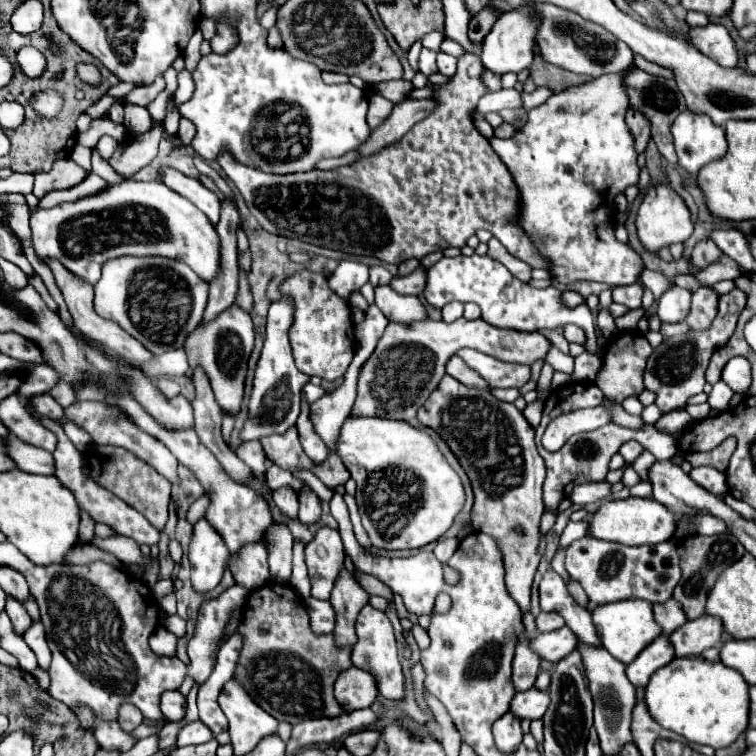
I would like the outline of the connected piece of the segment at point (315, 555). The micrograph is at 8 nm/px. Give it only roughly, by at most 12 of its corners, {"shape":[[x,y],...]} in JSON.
{"shape":[[321,527],[305,547],[311,595],[329,599],[343,569],[337,529]]}

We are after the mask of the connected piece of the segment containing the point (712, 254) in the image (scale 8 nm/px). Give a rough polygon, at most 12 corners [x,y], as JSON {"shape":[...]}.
{"shape":[[711,239],[699,241],[691,255],[697,269],[709,267],[721,257]]}

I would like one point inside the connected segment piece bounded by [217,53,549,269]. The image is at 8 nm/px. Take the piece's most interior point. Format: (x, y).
(439, 184)

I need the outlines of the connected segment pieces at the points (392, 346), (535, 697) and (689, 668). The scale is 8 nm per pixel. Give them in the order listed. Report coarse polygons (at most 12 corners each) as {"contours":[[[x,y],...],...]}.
{"contours":[[[483,319],[389,323],[351,417],[413,421],[463,347],[545,359],[541,333]],[[517,693],[509,713],[519,719],[541,719],[547,693]],[[703,657],[645,687],[651,717],[721,749],[747,729],[747,683]]]}

